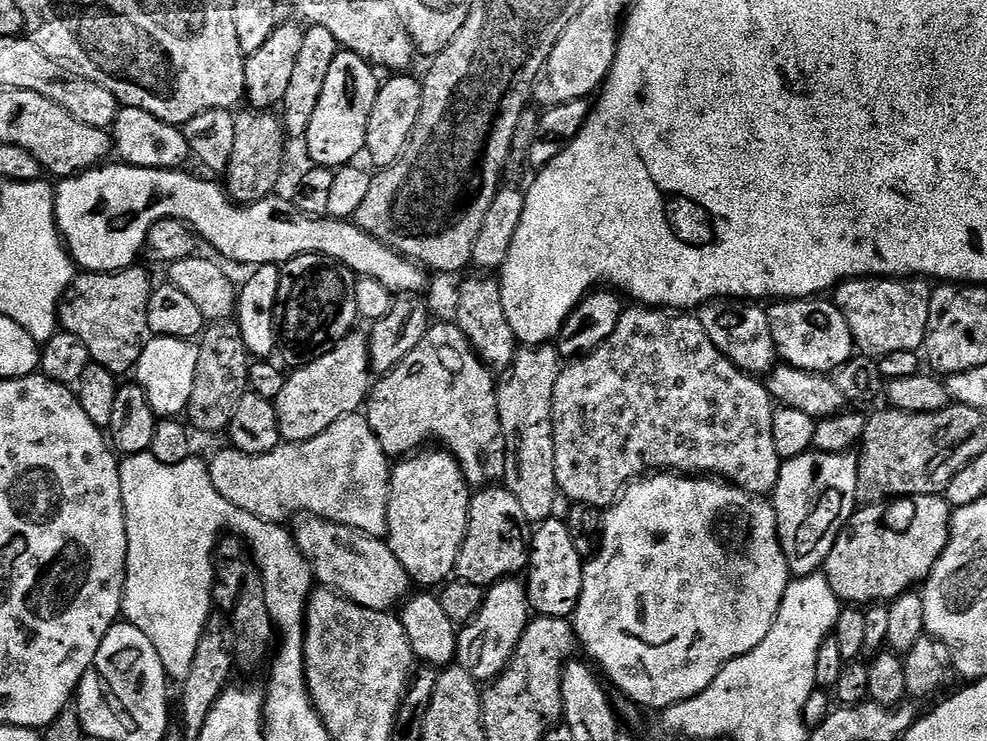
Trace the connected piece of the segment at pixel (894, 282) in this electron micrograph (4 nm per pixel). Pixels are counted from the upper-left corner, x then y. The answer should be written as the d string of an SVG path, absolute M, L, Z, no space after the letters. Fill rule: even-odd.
M861 278L841 280L834 289L834 302L842 310L842 318L850 325L850 334L863 355L879 358L898 350L911 352L923 349L926 326L930 318L930 298L933 285L924 278Z

